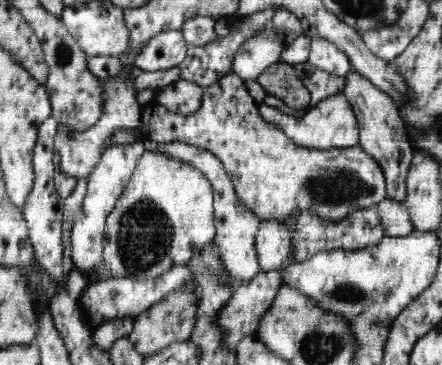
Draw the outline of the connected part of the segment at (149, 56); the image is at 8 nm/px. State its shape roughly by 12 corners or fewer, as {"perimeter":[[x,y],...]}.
{"perimeter":[[181,30],[143,46],[136,66],[157,72],[179,66],[188,51]]}

